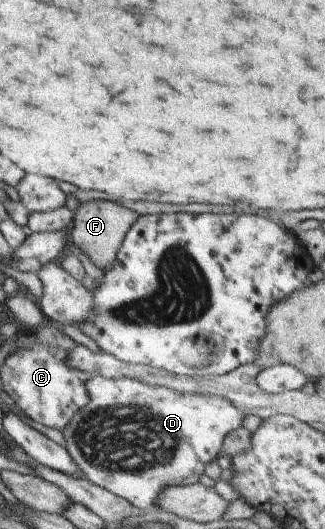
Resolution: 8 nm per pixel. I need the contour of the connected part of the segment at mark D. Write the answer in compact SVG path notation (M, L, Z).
M90 374L87 380L85 380L85 392L87 392L87 396L89 397L87 406L85 406L84 409L81 408L81 410L77 410L77 412L69 418L67 426L60 431L65 440L65 446L63 448L76 463L88 482L111 492L114 496L123 498L130 506L133 506L141 512L155 508L156 496L165 488L198 483L199 478L204 474L205 465L223 455L221 444L225 435L229 434L231 430L239 428L244 417L241 410L237 410L235 406L231 406L231 402L227 402L227 400L223 400L223 398L219 398L218 396L173 392L170 386L158 384L150 386L149 384L139 382L139 380L131 380L130 378L103 378L101 375Z

